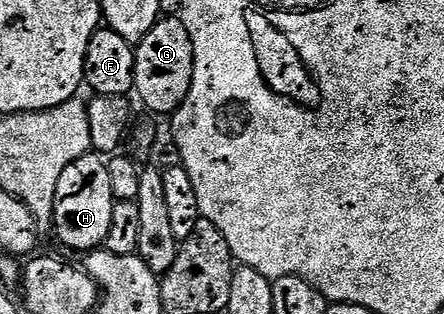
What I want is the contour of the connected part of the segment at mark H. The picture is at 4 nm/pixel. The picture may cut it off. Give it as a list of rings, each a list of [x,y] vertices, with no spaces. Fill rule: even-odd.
[[[89,153],[78,157],[78,161],[66,165],[66,173],[62,173],[56,186],[52,227],[57,241],[79,253],[103,248],[110,233],[113,206],[110,169],[105,156]]]

